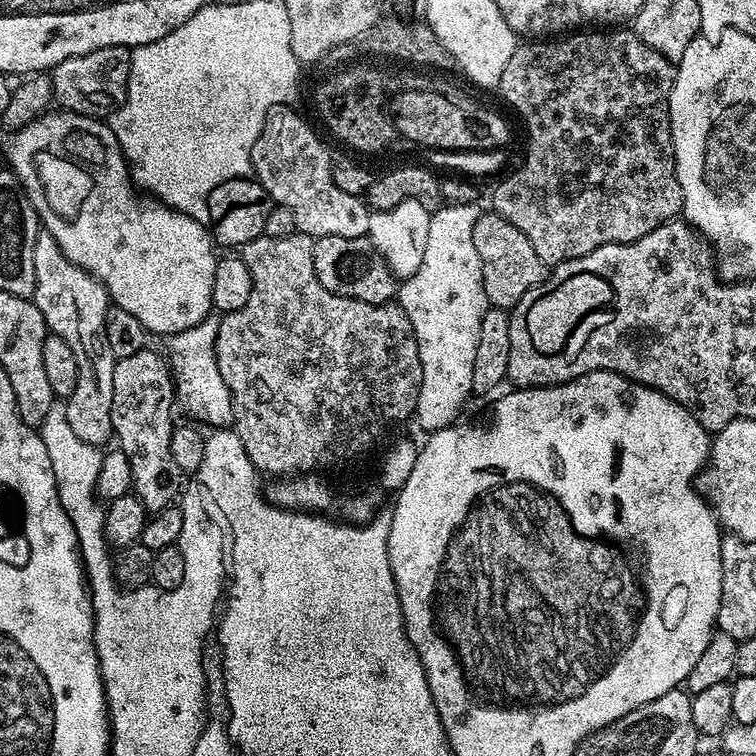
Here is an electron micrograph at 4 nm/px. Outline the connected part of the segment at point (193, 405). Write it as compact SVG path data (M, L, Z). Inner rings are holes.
M210 316L202 323L196 324L192 328L176 332L167 339L168 352L166 356L169 361L169 367L174 379L174 396L177 405L192 417L200 422L208 424L207 427L216 430L226 430L233 425L233 404L232 396L229 394L228 387L225 386L224 379L221 378L221 372L218 370L216 360L216 338L220 321L217 317Z

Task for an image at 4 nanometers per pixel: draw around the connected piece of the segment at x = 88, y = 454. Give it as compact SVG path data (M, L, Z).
M53 402L38 431L46 446L46 454L50 454L50 466L58 498L61 506L68 512L74 534L80 538L84 536L84 532L103 533L104 508L96 508L96 483L99 482L100 471L104 468L104 456L100 453L103 451L95 444L82 442L82 438L74 434L68 417L68 406L64 402Z

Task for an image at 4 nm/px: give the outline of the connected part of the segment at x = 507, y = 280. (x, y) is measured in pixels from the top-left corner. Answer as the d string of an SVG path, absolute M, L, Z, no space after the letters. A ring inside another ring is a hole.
M491 210L485 211L478 222L474 222L474 247L478 249L478 258L482 262L482 286L491 307L511 310L522 294L531 292L533 286L549 279L549 265L544 264L538 254L534 254L530 238L526 238L518 226Z

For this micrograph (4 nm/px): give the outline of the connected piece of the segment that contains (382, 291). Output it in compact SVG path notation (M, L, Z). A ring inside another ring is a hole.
M318 236L312 241L312 253L314 274L318 274L318 282L322 282L322 286L326 286L326 290L330 290L331 294L372 304L389 303L397 295L398 277L368 236Z

